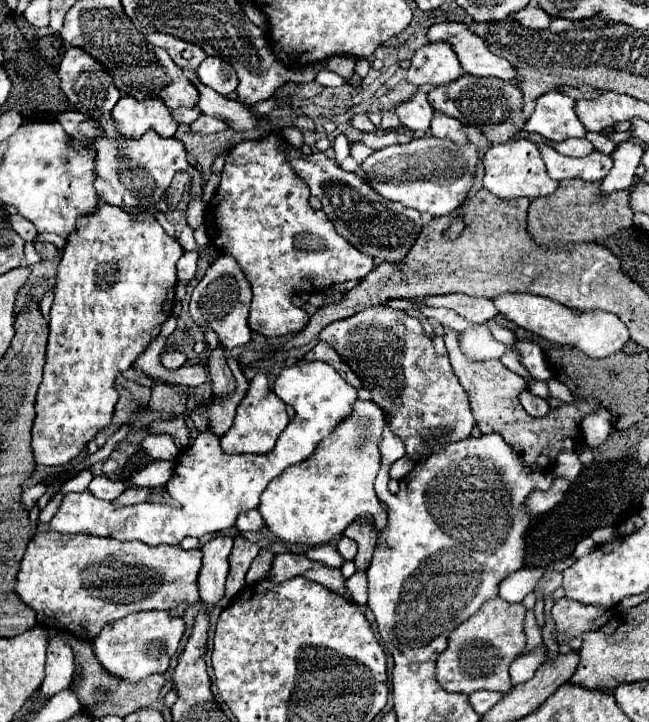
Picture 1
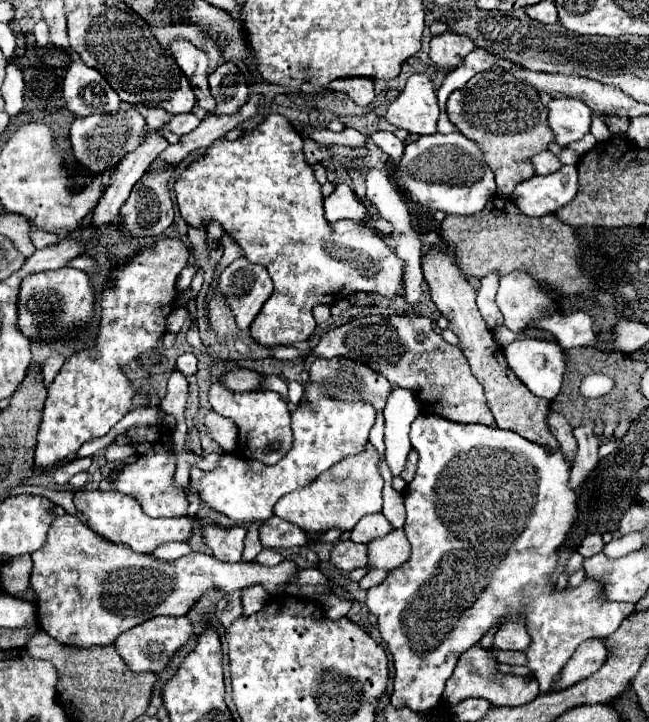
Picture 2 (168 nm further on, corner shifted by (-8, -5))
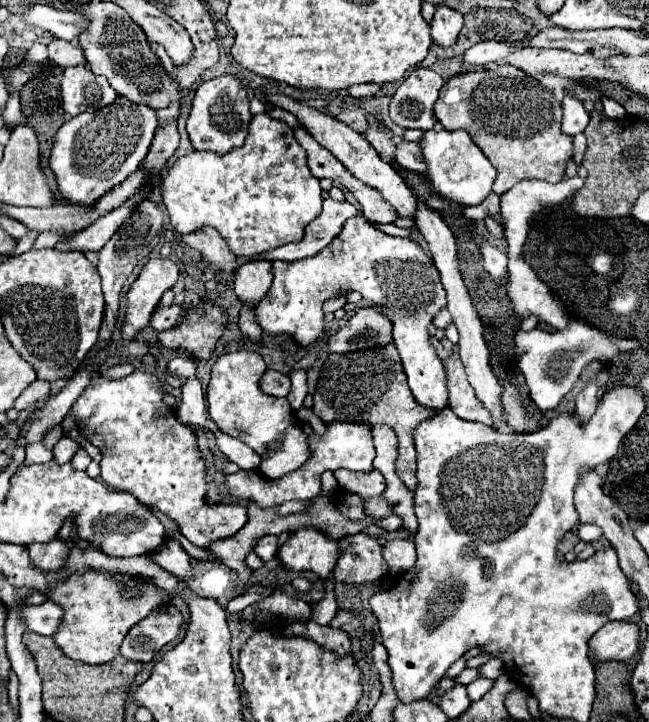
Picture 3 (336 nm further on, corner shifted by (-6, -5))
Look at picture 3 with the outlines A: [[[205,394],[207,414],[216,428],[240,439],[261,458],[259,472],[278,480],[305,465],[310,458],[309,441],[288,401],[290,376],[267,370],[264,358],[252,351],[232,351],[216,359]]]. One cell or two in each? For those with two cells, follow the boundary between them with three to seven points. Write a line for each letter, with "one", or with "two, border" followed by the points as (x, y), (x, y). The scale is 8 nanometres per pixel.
A: two, border (266, 369), (260, 377), (259, 387), (271, 396), (286, 398)

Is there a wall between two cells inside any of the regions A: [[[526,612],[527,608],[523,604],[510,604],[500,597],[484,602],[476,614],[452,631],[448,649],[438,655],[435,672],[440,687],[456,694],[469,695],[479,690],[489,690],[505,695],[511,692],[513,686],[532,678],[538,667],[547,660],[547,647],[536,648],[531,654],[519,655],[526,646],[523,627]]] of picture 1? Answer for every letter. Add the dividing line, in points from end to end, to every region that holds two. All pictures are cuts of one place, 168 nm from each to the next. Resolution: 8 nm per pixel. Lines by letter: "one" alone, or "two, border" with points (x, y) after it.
A: two, border (518, 654), (509, 663), (508, 669), (510, 681), (513, 685)

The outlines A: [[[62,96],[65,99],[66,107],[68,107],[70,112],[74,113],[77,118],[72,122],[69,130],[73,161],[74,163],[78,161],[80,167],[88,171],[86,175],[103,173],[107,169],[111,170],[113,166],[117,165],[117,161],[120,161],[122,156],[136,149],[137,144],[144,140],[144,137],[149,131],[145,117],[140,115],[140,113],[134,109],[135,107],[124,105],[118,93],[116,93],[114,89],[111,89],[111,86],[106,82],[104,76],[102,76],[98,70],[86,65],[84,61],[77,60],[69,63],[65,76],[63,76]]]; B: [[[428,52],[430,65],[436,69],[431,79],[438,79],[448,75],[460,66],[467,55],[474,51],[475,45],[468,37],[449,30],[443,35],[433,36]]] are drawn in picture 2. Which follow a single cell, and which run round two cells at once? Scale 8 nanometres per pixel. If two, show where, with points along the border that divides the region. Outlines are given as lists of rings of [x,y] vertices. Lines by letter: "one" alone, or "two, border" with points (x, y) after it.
A: two, border (123, 105), (113, 112), (91, 114), (77, 118)
B: one

